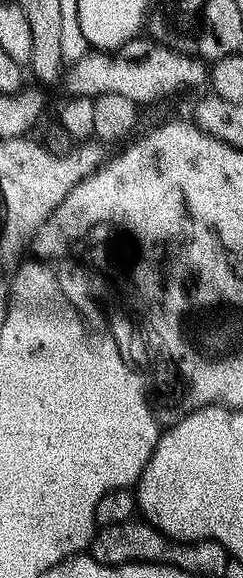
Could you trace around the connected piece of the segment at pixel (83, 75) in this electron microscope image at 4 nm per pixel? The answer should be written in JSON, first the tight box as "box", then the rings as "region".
{"box":[66,37,204,105],"region":[[[139,37],[134,40],[132,43],[131,49],[136,57],[136,59],[132,57],[120,57],[124,55],[117,55],[114,53],[107,53],[104,51],[94,51],[91,53],[84,54],[81,59],[75,60],[72,64],[72,72],[70,70],[67,72],[66,81],[68,79],[68,89],[69,94],[71,96],[78,96],[78,97],[91,97],[93,99],[101,97],[103,94],[116,94],[116,95],[123,95],[126,99],[130,99],[131,102],[136,103],[137,105],[143,105],[143,103],[150,103],[152,101],[156,101],[158,99],[162,99],[172,93],[176,93],[178,91],[184,90],[186,87],[192,87],[199,83],[202,77],[202,68],[204,68],[203,62],[200,61],[199,58],[191,58],[189,55],[185,53],[177,53],[176,50],[172,50],[168,48],[168,46],[158,45],[151,38],[148,37]]]}

